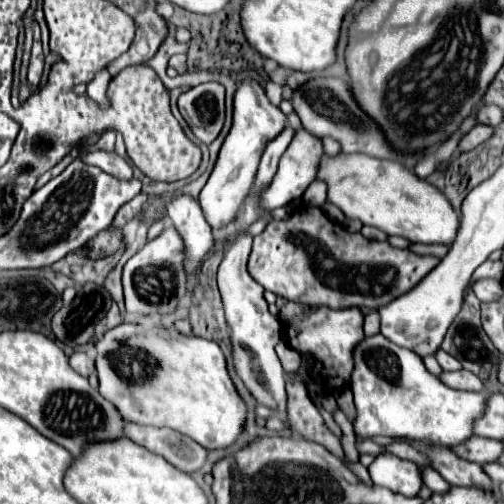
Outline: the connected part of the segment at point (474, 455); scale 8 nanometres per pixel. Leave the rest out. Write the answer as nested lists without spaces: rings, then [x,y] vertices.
[[[475,435],[475,439],[467,439],[467,443],[459,443],[459,447],[451,447],[451,449],[455,451],[455,455],[463,459],[483,465],[483,463],[497,461],[497,457],[503,451],[503,443]]]

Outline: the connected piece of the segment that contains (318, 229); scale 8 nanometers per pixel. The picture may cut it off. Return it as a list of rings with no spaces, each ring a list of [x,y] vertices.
[[[301,205],[285,221],[271,219],[265,231],[253,239],[249,273],[267,291],[289,301],[327,305],[331,309],[353,305],[373,309],[411,291],[439,261],[439,257],[417,255],[409,249],[391,247],[389,251],[387,243],[349,233],[343,225],[327,219],[319,207]]]

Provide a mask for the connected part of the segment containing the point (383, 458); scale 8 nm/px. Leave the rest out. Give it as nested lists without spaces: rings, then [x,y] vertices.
[[[377,455],[377,459],[369,465],[369,473],[375,485],[389,487],[399,495],[415,497],[423,487],[421,467],[395,455]]]

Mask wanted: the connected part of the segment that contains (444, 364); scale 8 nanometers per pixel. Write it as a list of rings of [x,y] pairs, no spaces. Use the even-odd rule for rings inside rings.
[[[439,349],[439,351],[435,353],[435,359],[439,361],[439,365],[441,365],[443,371],[459,371],[459,369],[461,369],[461,363],[459,363],[455,357],[451,357],[449,353],[445,353],[443,349]]]

